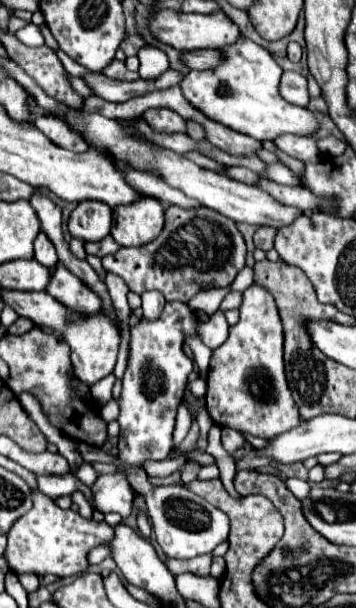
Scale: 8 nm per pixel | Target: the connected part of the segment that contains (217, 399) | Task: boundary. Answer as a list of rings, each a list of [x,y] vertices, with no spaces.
[[[257,282],[243,292],[239,312],[241,318],[229,328],[229,338],[211,354],[205,394],[207,410],[221,428],[233,428],[259,438],[275,438],[301,422],[283,370],[281,318],[273,296]]]

